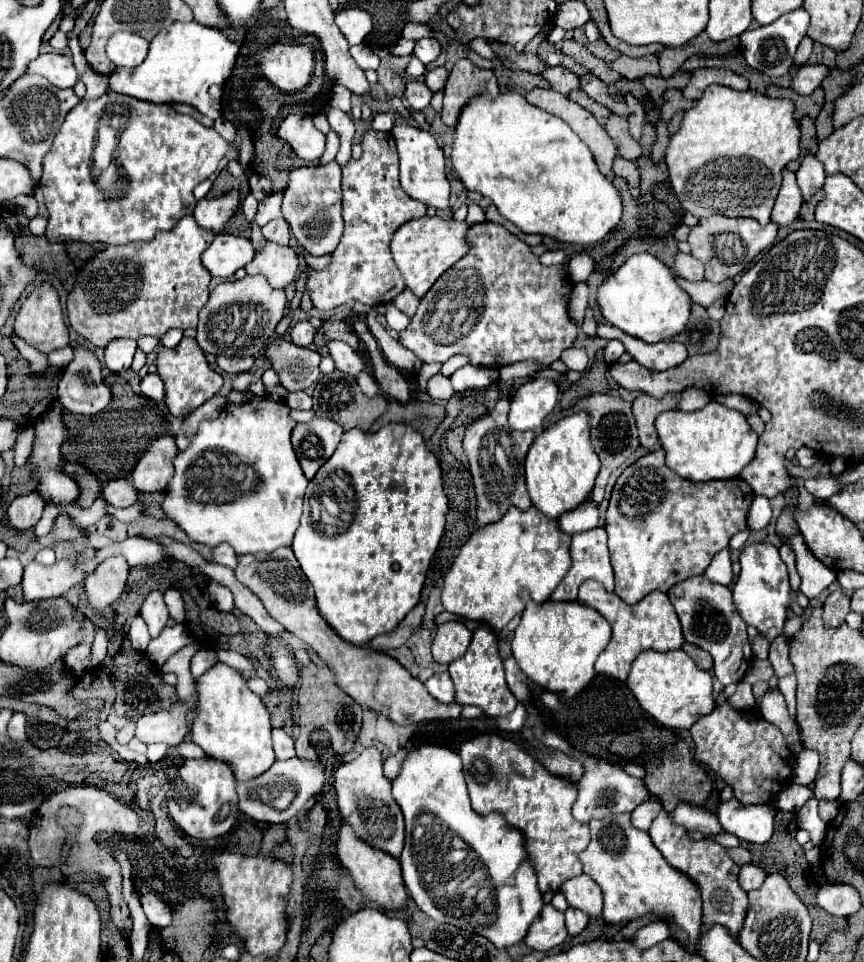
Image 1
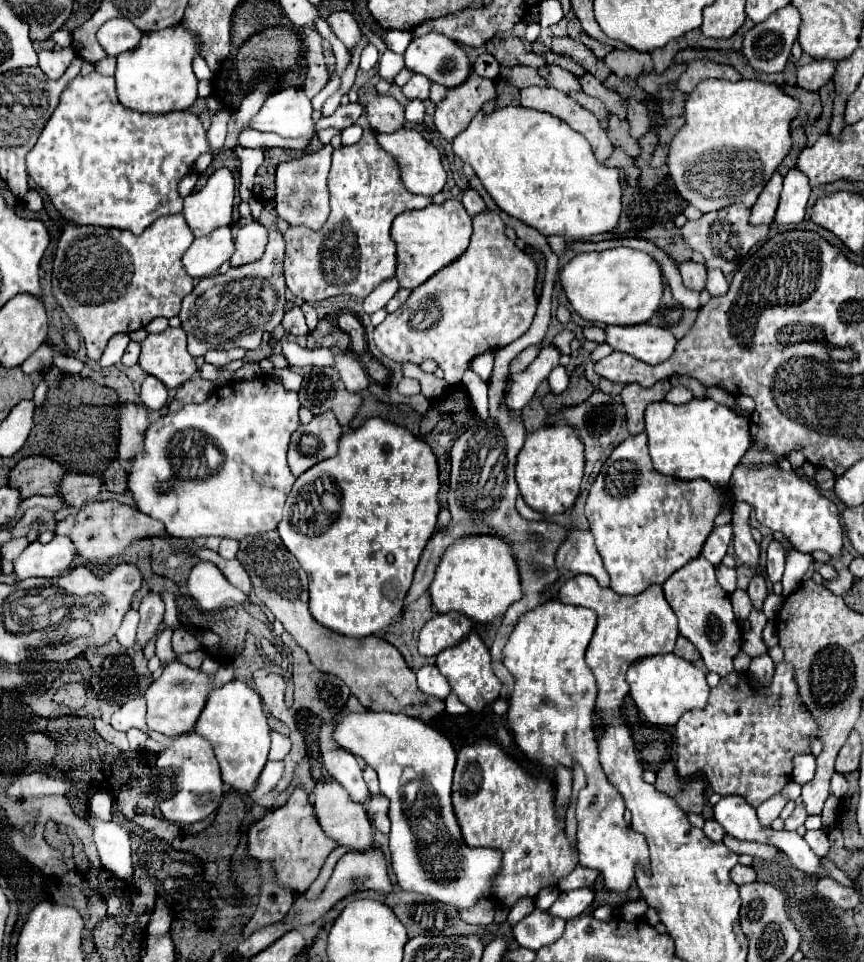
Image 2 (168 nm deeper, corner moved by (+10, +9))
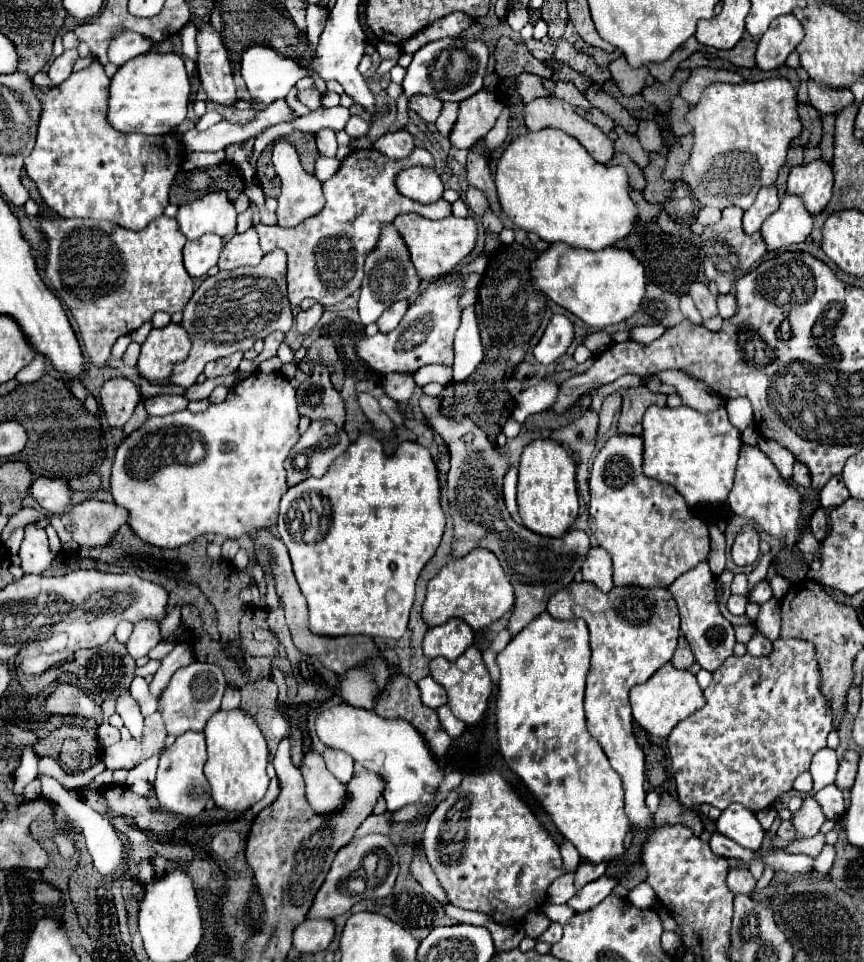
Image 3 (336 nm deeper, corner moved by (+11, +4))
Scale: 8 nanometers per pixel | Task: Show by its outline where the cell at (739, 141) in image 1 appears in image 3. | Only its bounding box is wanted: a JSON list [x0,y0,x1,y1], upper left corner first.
[683,79,801,209]

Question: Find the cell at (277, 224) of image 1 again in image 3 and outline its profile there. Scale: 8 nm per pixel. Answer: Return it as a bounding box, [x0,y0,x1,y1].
[171,251,293,387]

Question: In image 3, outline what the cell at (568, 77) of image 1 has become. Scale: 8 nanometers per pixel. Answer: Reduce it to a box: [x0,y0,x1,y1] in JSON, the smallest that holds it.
[543,79,591,109]

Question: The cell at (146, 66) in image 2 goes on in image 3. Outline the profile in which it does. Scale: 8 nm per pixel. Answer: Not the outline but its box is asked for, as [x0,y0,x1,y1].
[107,45,191,135]

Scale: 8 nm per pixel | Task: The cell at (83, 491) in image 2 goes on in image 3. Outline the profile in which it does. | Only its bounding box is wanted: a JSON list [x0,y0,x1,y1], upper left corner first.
[31,477,71,515]

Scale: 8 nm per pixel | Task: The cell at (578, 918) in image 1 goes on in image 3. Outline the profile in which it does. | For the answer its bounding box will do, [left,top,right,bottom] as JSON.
[567,875,617,913]

